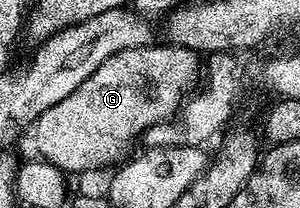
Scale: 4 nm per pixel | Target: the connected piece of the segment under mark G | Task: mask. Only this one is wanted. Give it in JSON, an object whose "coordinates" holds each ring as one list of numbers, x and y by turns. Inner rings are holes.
{"coordinates":[[188,45,152,46,131,47,119,51,104,62,90,78,82,81,82,85,78,85,78,89,74,89,70,97,58,101,58,105,40,114,34,130,36,147,40,150,39,158,43,162,53,163,65,173,88,171,91,167,111,168,129,154,128,142,131,139,139,140,145,131,159,123,169,122,179,112,186,96,201,82,201,56]]}

